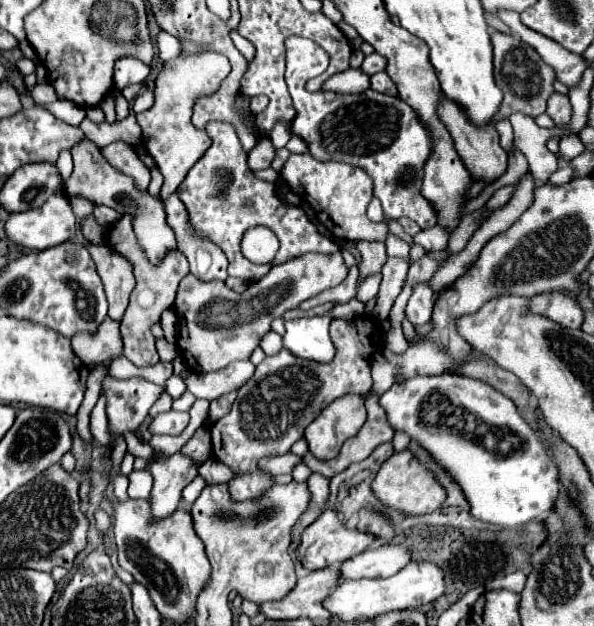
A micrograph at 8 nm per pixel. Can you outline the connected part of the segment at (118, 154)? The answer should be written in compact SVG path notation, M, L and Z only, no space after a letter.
M121 141L119 143L111 143L111 145L103 147L101 153L105 155L105 159L109 159L111 165L119 167L119 171L123 171L129 177L137 177L137 183L143 189L147 189L149 179L151 179L149 169L143 165L143 161L137 157L137 153L129 149L127 143L121 143Z

